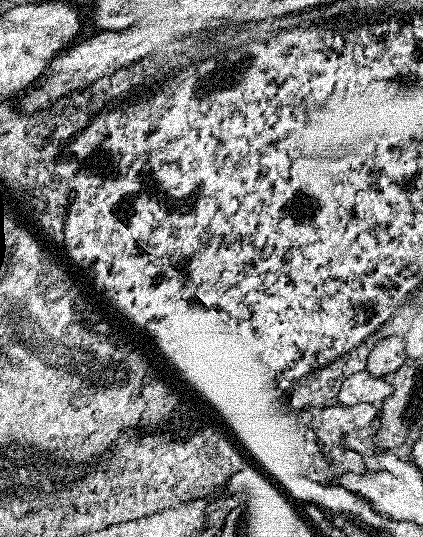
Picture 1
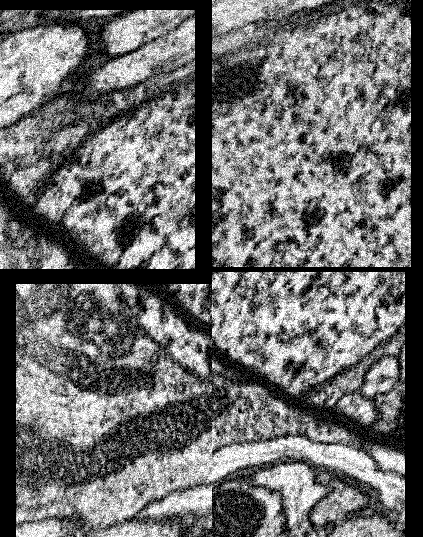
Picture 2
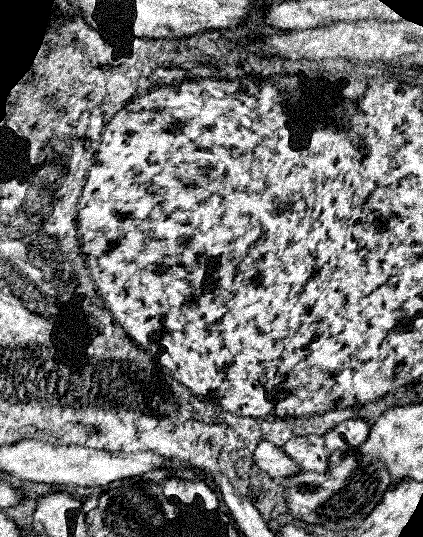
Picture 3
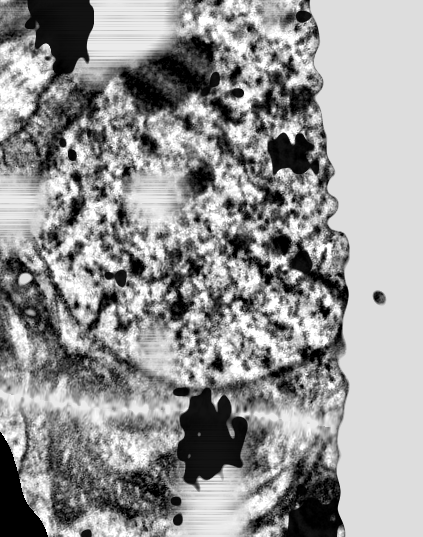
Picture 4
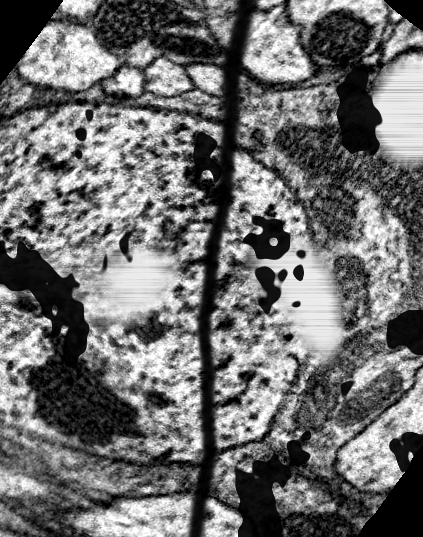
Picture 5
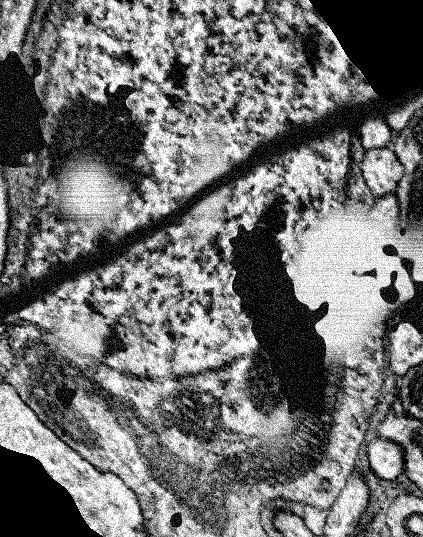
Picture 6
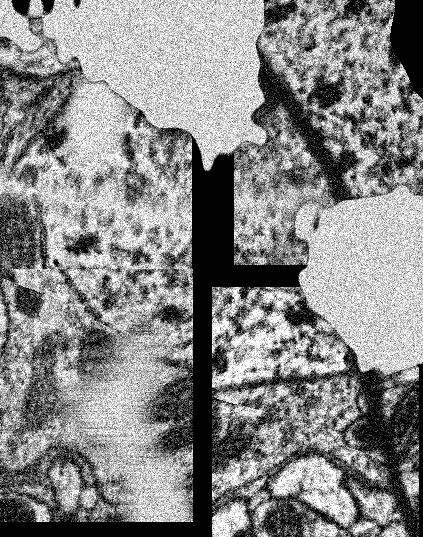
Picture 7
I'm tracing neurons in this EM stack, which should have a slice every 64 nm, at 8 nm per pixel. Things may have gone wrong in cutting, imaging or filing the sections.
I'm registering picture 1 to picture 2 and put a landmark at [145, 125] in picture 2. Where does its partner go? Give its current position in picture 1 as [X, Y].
[150, 100]

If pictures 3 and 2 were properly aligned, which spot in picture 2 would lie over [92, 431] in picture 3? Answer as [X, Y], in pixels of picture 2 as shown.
[198, 465]

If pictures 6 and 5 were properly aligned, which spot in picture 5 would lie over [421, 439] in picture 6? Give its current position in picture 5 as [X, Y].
[397, 41]

